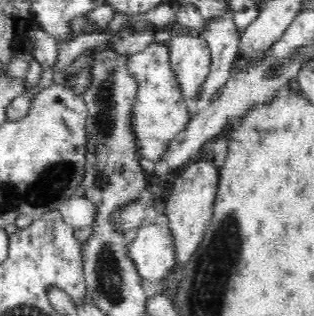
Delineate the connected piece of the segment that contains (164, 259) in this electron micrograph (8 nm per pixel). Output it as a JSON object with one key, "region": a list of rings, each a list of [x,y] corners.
{"region":[[[155,222],[140,226],[130,236],[126,257],[135,266],[141,280],[161,280],[174,265],[174,250],[168,226]]]}

